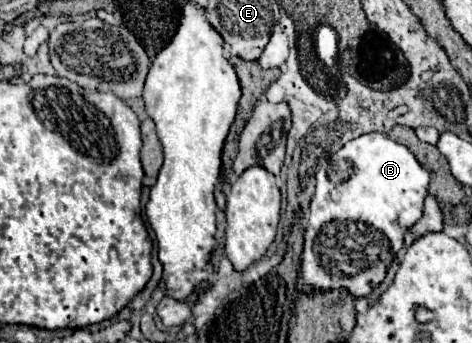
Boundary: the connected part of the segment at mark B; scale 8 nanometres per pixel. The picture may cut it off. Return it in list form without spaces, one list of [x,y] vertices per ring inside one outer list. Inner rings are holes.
[[[366,133],[358,139],[348,141],[340,151],[336,151],[318,171],[316,171],[316,191],[308,209],[306,233],[304,233],[304,253],[302,253],[302,273],[296,283],[298,291],[330,291],[346,287],[354,297],[364,297],[370,287],[384,279],[388,263],[394,261],[396,251],[404,245],[404,233],[422,217],[424,197],[428,195],[430,175],[416,157],[400,143],[392,141],[384,133]],[[346,221],[362,221],[366,225],[346,225]]]

